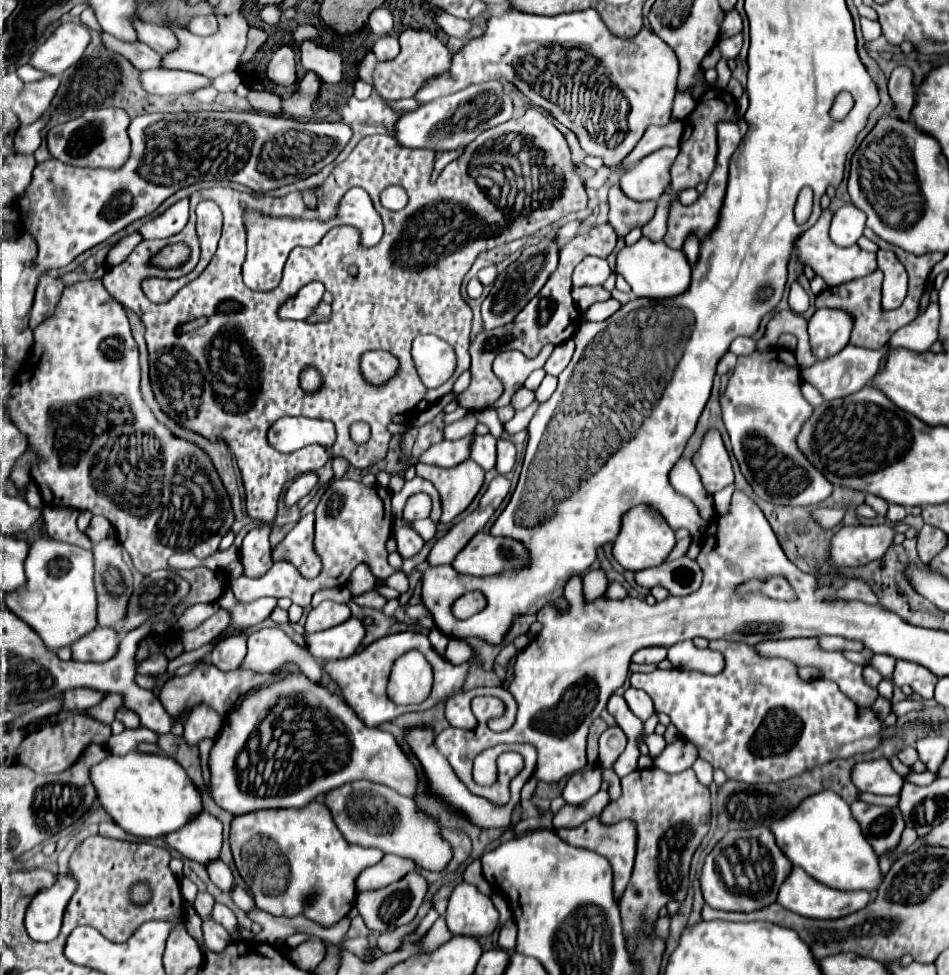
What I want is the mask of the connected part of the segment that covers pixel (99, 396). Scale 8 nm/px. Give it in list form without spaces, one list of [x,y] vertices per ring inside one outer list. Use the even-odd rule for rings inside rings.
[[[92,279],[92,281],[84,281],[84,283],[76,283],[64,289],[62,295],[62,303],[58,309],[58,315],[54,315],[52,319],[48,319],[46,323],[42,323],[38,329],[34,329],[34,345],[30,351],[28,361],[24,363],[22,371],[16,377],[16,385],[10,391],[10,399],[8,399],[8,413],[12,423],[20,429],[20,433],[26,435],[30,449],[36,449],[40,463],[36,463],[30,473],[34,477],[34,481],[40,487],[44,505],[50,507],[72,507],[78,511],[90,511],[92,515],[104,515],[118,533],[118,541],[124,545],[124,549],[130,553],[132,563],[136,567],[136,571],[140,571],[142,575],[148,575],[156,569],[166,569],[168,567],[168,557],[172,553],[176,553],[176,545],[182,543],[182,551],[192,551],[198,559],[204,559],[212,553],[218,551],[222,533],[218,531],[218,517],[220,517],[220,501],[228,501],[226,489],[212,465],[212,461],[208,459],[208,455],[198,449],[196,445],[184,441],[184,439],[176,439],[164,425],[160,425],[150,409],[146,407],[146,403],[142,401],[140,389],[140,365],[138,365],[138,345],[132,339],[130,333],[130,325],[128,325],[128,317],[124,313],[124,307],[118,305],[114,301],[112,295],[106,293],[102,279]]]

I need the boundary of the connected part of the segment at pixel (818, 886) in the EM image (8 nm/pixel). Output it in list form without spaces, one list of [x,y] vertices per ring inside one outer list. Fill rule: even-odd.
[[[794,867],[780,887],[778,903],[782,907],[786,907],[788,911],[794,911],[802,917],[838,919],[838,917],[846,917],[846,915],[856,913],[862,907],[866,907],[870,903],[870,893],[868,891],[834,891],[832,887],[822,887],[822,883],[818,883],[816,879],[806,875],[806,871],[802,871],[800,867]]]

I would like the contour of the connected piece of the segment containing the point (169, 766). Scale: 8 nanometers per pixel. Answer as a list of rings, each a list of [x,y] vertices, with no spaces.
[[[130,751],[126,755],[114,755],[110,753],[102,763],[96,763],[92,769],[92,783],[98,795],[98,801],[102,809],[114,819],[116,825],[120,825],[126,833],[132,833],[136,837],[162,837],[168,835],[182,825],[190,821],[192,815],[202,811],[202,801],[200,793],[186,775],[186,771],[170,757],[160,755],[160,753],[140,753],[140,751]]]

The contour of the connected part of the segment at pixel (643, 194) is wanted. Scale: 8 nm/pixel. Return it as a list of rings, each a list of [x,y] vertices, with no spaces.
[[[664,147],[634,163],[622,177],[622,191],[634,201],[660,199],[670,187],[670,167],[678,157],[680,147]]]

